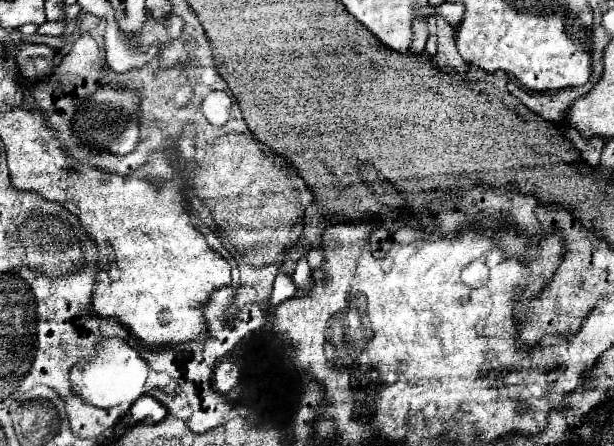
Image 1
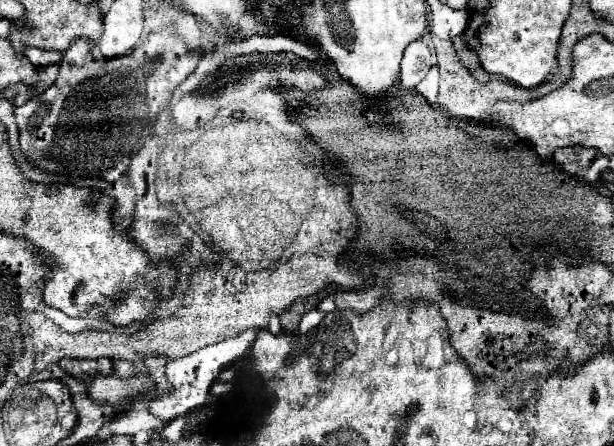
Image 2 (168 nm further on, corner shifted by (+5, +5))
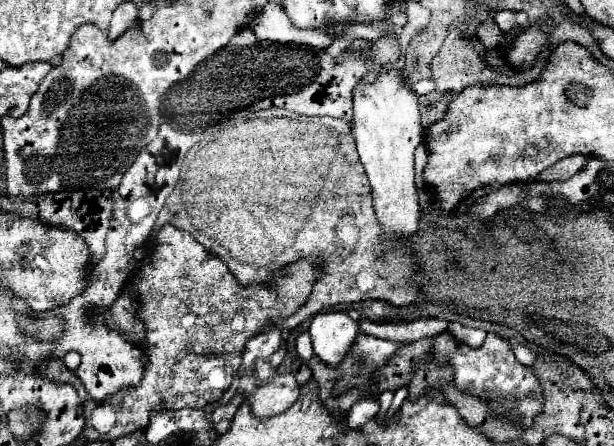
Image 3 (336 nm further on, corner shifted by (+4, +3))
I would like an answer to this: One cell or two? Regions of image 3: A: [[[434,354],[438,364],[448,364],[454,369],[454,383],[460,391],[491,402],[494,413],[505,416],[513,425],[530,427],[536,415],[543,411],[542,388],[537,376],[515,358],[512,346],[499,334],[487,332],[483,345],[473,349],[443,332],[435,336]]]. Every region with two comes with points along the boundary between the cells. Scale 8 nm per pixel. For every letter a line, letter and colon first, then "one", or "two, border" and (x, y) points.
A: one

